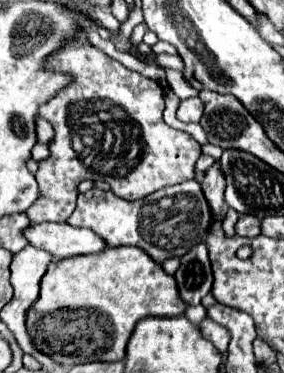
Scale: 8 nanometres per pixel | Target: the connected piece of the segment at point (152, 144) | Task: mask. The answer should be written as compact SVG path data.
M75 36L69 42L65 42L59 50L55 50L45 60L45 70L69 74L73 76L73 80L51 100L39 106L39 116L43 116L53 126L55 136L49 144L49 158L39 162L39 170L35 174L41 188L41 196L39 202L35 202L35 206L27 210L27 216L35 224L67 222L76 206L77 186L87 178L103 180L111 184L111 190L119 198L135 200L151 194L153 190L179 184L195 176L193 168L197 162L197 150L201 150L201 146L189 134L183 134L163 122L161 116L165 110L165 90L163 86L159 86L159 82L125 68L123 64L89 44L85 36Z

